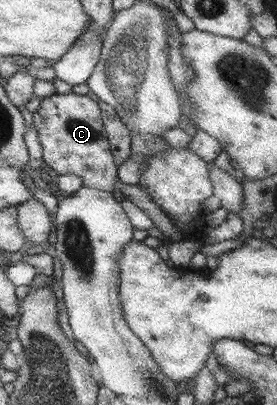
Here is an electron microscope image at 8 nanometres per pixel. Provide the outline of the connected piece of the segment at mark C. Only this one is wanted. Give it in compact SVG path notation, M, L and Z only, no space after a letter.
M74 92L68 94L53 94L41 100L39 109L32 115L39 141L42 145L43 161L60 176L75 174L83 180L85 187L97 187L103 191L115 191L127 197L143 209L153 220L157 229L167 235L169 241L183 242L188 235L181 233L169 221L163 210L151 199L149 193L137 186L127 185L117 176L118 165L111 152L111 146L101 121L102 113L99 104L87 94Z

